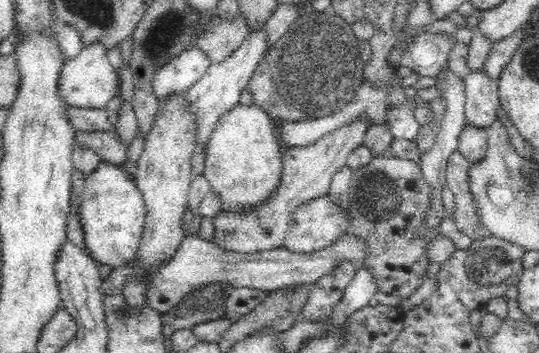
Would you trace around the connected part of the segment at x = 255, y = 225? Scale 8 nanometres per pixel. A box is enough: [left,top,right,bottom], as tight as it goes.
[212,117,370,255]

